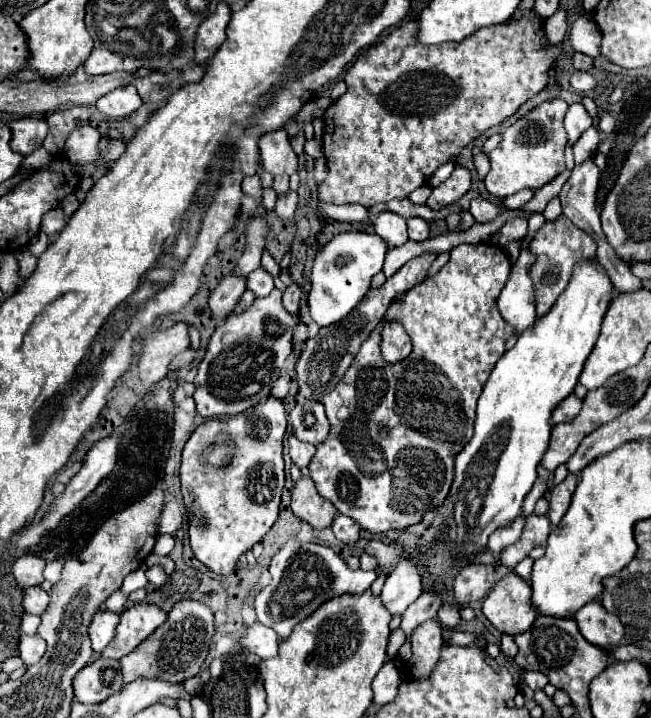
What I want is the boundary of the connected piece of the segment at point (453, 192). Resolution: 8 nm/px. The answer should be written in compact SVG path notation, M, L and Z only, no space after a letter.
M456 167L454 173L442 185L432 189L426 205L432 211L440 211L456 203L468 189L470 189L470 171L466 167Z

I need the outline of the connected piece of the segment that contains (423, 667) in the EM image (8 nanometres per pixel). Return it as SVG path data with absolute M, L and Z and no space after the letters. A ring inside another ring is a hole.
M426 621L418 629L414 629L408 641L412 643L412 659L408 661L410 675L412 677L430 675L444 645L442 627L438 625L438 621Z

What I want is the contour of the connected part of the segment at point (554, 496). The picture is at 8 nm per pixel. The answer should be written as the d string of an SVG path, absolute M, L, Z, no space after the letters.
M570 473L560 485L556 485L556 487L550 491L548 519L550 519L552 527L556 527L556 525L560 523L560 519L562 519L562 515L568 511L570 501L572 501L572 495L574 495L574 489L576 489L576 483L578 483L578 477Z

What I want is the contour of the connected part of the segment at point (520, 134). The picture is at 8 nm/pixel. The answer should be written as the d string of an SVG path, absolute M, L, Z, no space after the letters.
M548 99L534 107L530 113L520 117L502 133L500 145L490 153L490 173L484 179L486 191L494 197L506 199L522 189L540 189L550 183L558 173L566 169L564 147L566 131L562 119L566 115L568 103L562 99Z

